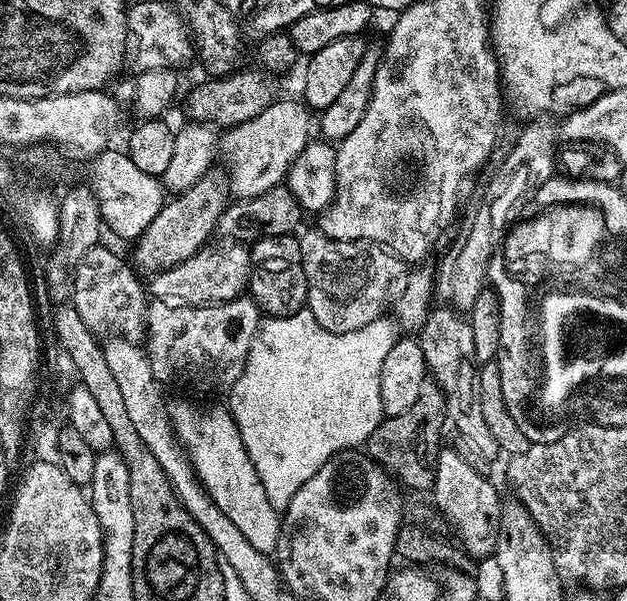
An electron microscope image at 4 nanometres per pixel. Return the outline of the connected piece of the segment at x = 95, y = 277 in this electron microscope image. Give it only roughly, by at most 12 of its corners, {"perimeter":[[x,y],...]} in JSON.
{"perimeter":[[105,245],[72,272],[70,303],[91,332],[137,343],[149,298]]}

